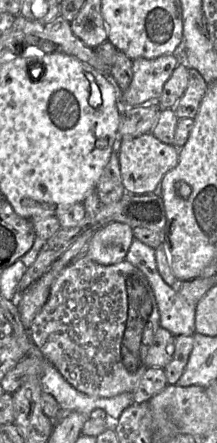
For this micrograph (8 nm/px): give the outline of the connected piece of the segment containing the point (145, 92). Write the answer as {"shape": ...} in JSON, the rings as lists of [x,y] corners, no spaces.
{"shape":[[[177,55],[132,60],[132,79],[125,91],[120,91],[111,77],[108,78],[112,81],[123,107],[157,104],[165,82],[180,61]]]}

